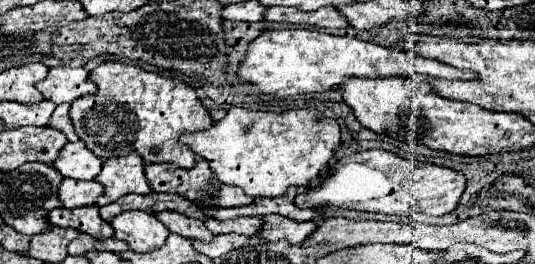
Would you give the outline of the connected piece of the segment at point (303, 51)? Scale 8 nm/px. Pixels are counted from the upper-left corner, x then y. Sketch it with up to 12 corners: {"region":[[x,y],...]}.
{"region":[[312,29],[266,31],[238,77],[288,97],[470,71]]}

